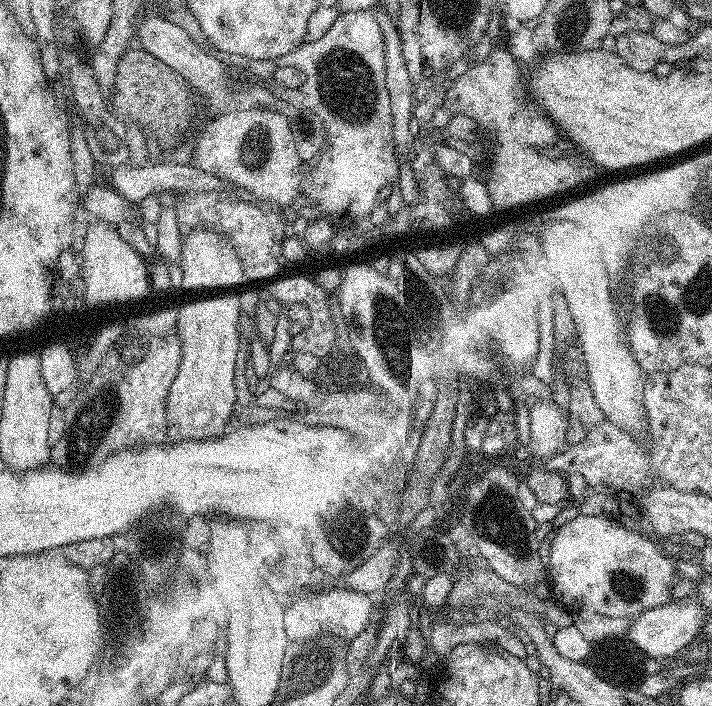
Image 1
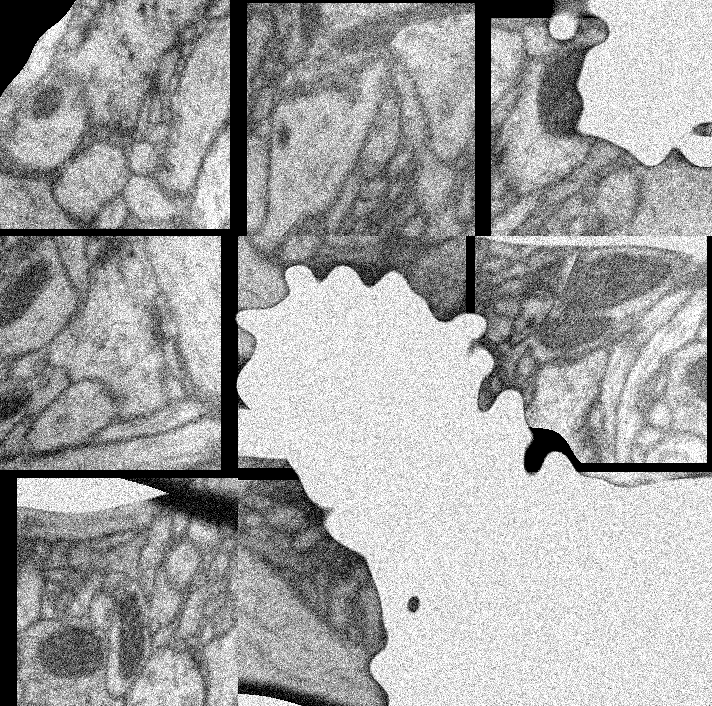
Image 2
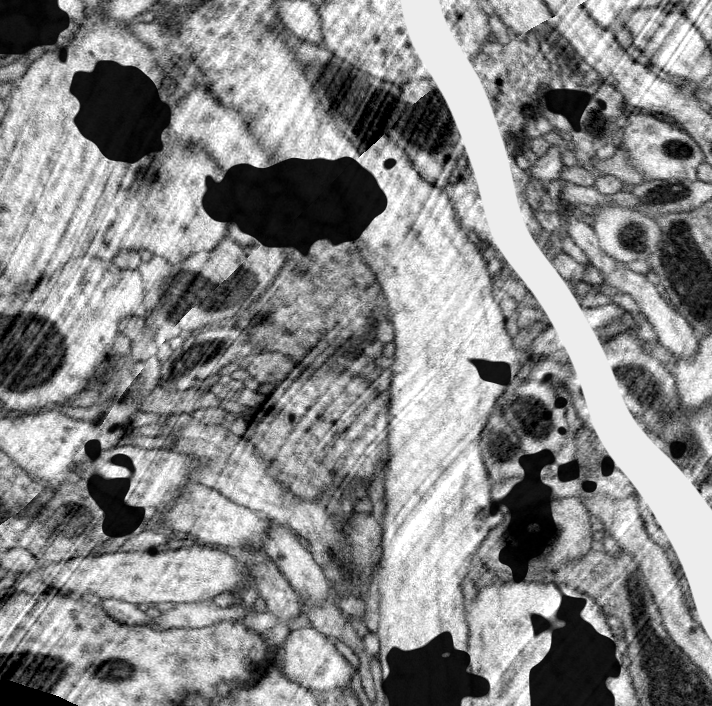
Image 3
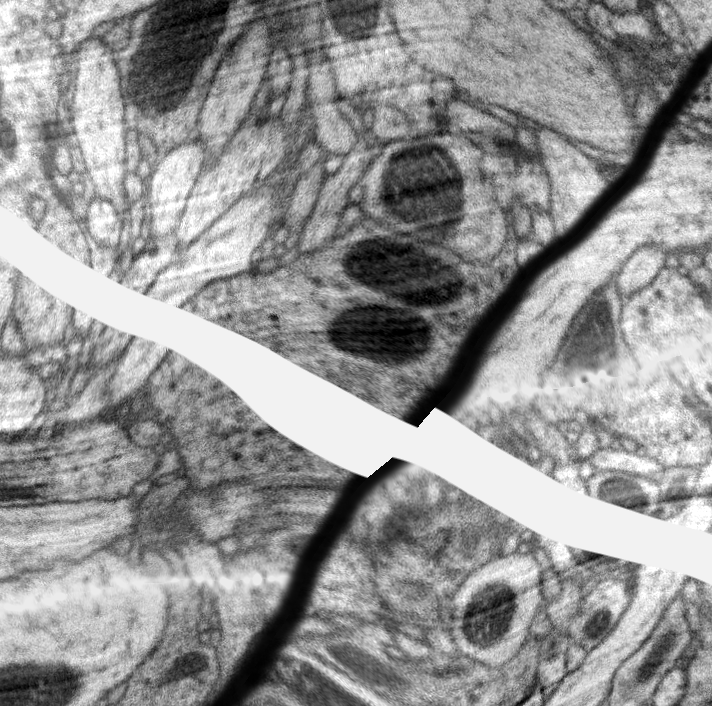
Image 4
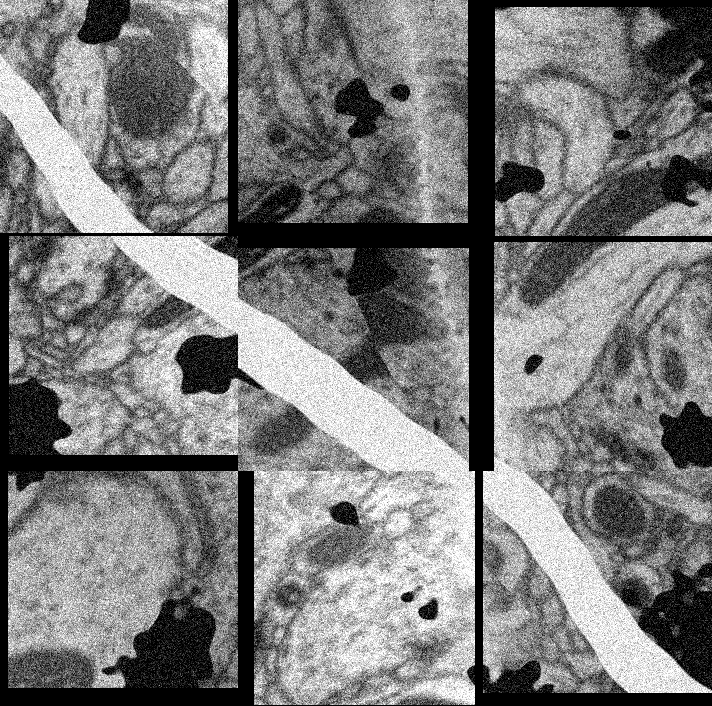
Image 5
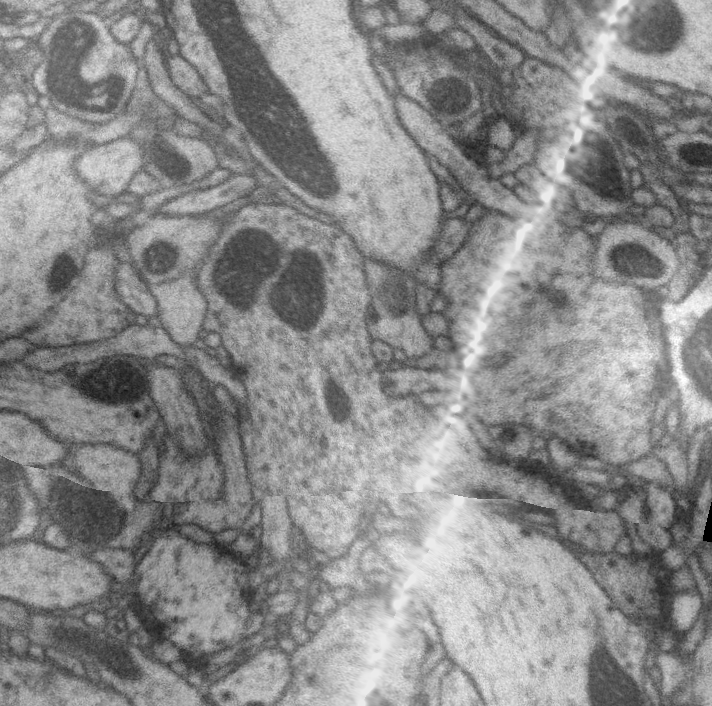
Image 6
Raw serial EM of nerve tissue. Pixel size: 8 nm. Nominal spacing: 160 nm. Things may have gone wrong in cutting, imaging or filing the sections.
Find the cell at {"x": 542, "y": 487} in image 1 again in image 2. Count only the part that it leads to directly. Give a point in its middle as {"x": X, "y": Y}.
{"x": 162, "y": 605}

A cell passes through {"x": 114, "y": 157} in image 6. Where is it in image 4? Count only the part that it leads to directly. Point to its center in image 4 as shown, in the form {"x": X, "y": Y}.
{"x": 579, "y": 188}

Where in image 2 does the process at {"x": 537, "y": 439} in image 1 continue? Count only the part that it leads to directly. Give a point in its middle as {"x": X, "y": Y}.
{"x": 181, "y": 568}

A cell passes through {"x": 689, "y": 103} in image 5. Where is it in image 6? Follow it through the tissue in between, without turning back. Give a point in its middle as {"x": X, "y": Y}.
{"x": 184, "y": 75}

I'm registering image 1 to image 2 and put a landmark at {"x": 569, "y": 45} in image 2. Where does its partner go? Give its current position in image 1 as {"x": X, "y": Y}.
{"x": 310, "y": 63}

